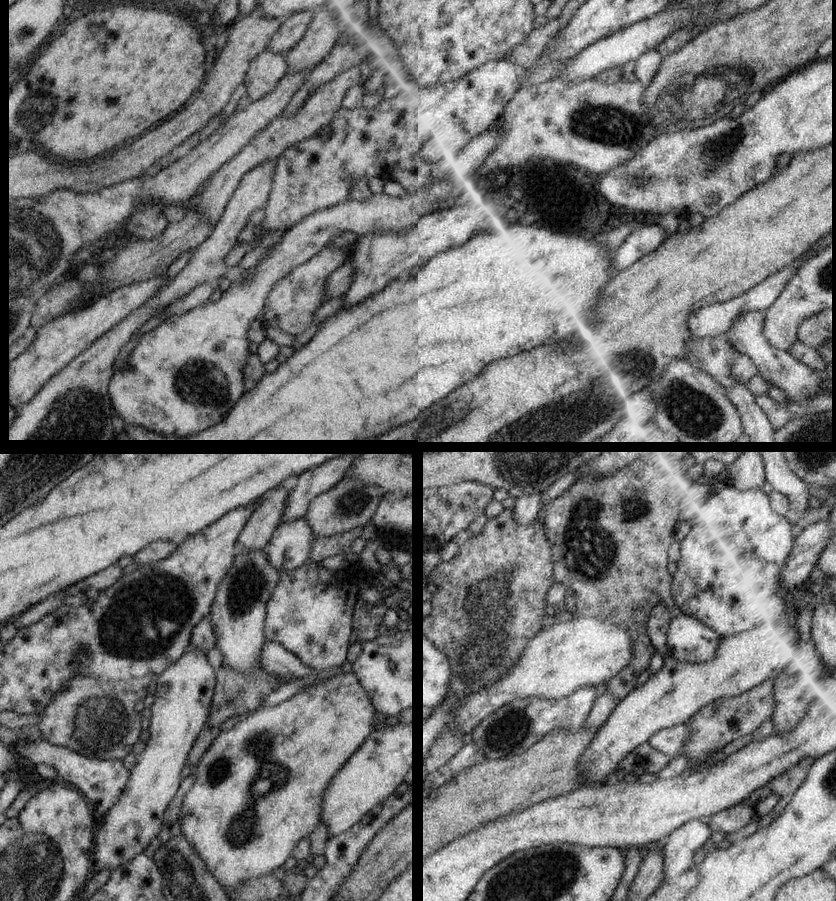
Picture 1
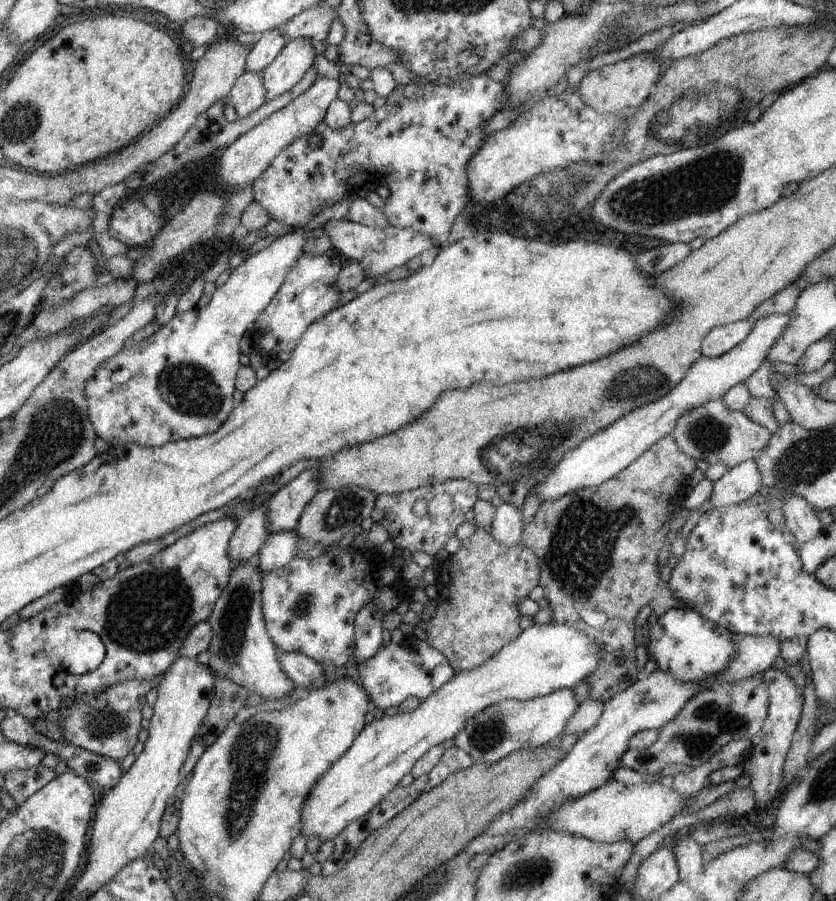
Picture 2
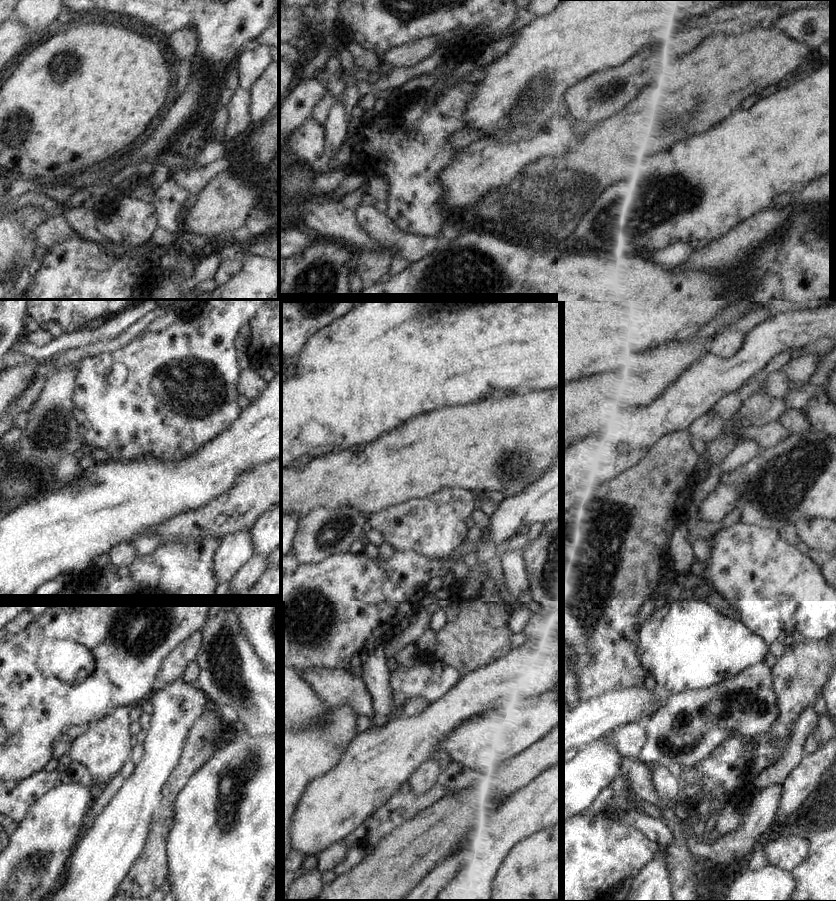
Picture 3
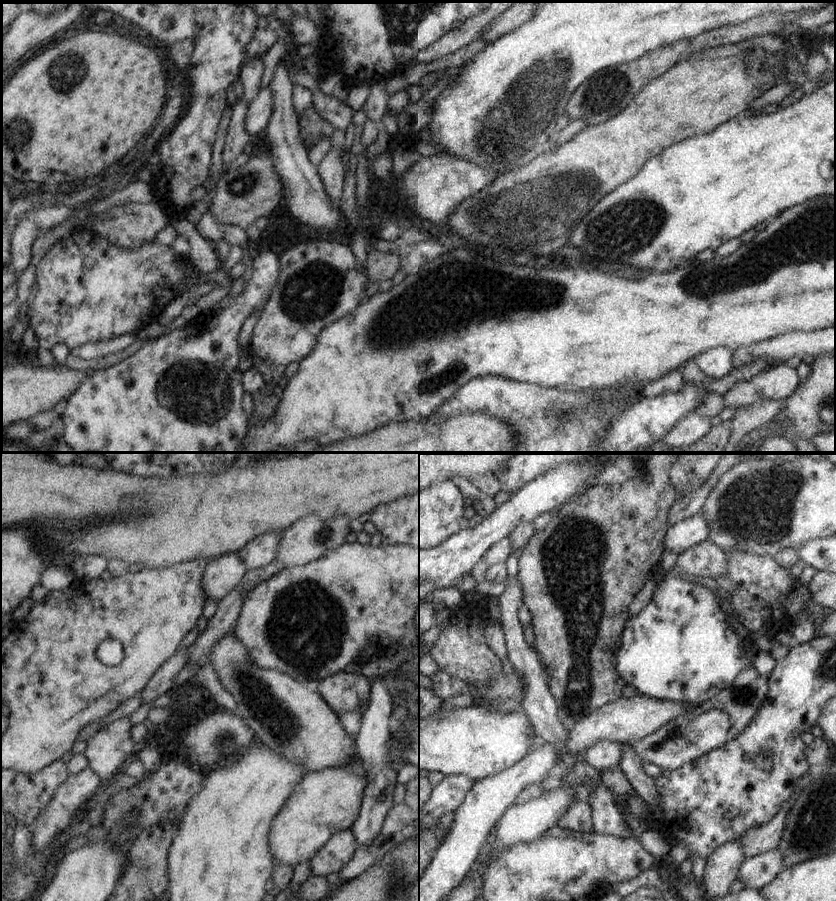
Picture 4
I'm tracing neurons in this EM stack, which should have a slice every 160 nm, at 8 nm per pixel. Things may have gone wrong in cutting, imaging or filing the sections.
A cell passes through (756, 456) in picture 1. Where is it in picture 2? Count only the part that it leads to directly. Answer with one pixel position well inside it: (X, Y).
(746, 480)

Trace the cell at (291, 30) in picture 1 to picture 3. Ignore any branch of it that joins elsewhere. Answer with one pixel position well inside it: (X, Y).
(253, 64)

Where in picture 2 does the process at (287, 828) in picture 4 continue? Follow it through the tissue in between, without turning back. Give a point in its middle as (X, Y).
(546, 659)

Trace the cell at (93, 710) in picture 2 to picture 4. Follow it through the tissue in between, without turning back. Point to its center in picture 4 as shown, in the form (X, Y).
(112, 746)

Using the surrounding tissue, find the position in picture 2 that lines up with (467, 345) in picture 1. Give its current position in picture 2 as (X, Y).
(468, 350)

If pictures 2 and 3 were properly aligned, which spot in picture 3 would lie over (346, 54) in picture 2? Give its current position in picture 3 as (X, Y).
(346, 51)

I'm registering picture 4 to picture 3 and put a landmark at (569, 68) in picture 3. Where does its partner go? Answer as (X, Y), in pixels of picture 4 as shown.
(575, 65)

